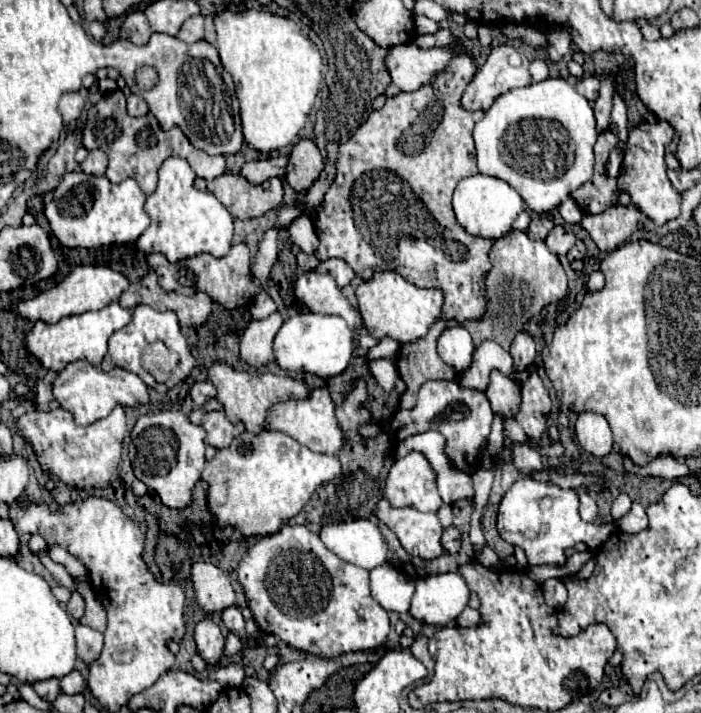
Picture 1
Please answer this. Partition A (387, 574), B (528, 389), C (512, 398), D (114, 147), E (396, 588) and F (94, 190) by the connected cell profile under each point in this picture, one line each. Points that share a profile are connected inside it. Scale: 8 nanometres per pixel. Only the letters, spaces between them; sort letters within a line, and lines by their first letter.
A E
B
C
D
F

